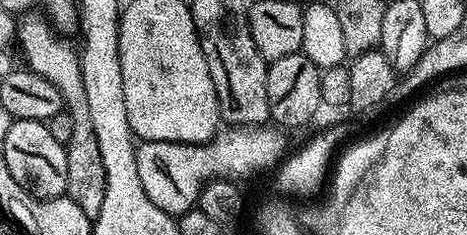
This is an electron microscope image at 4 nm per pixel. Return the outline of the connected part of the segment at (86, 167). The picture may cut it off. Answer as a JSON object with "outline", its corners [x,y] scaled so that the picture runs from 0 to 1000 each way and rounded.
{"outline":[[[60,85],[51,102],[49,89],[39,119],[39,196],[51,213],[66,302],[99,332],[99,349],[107,349],[116,383],[124,383],[135,455],[158,519],[158,553],[150,553],[150,604],[137,617],[146,796],[141,826],[152,851],[167,860],[176,911],[203,928],[210,894],[218,894],[218,843],[227,843],[227,706],[218,706],[218,638],[210,638],[210,587],[201,587],[193,451],[184,451],[184,366],[176,366],[171,247],[161,200],[154,209],[124,170],[111,145],[113,123],[96,102],[77,85]]]}

